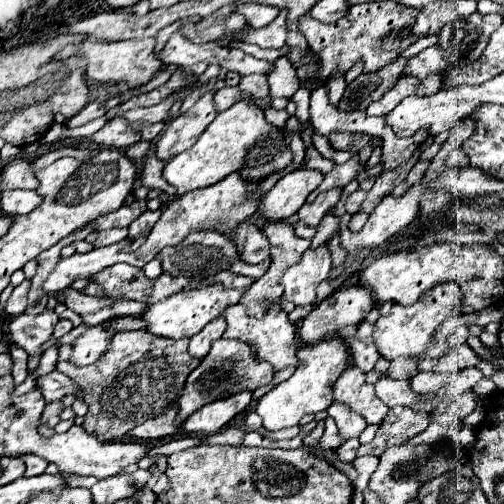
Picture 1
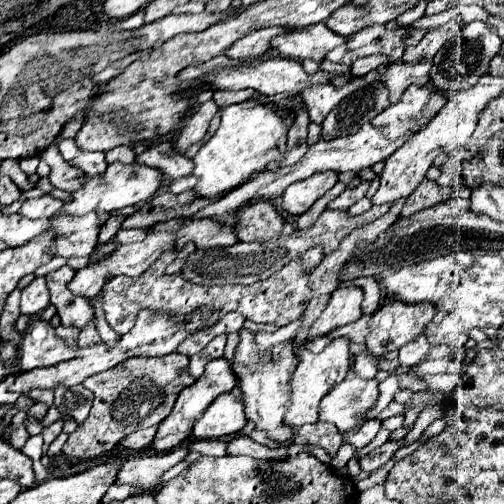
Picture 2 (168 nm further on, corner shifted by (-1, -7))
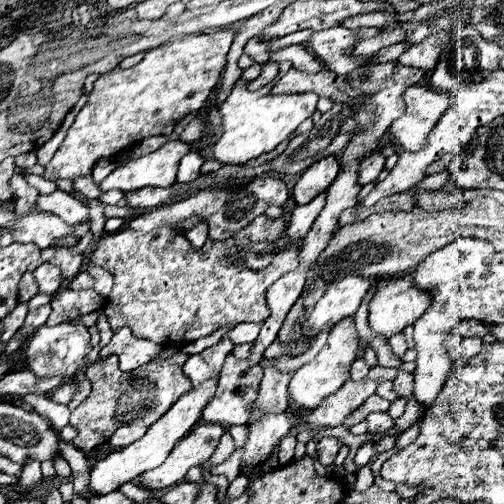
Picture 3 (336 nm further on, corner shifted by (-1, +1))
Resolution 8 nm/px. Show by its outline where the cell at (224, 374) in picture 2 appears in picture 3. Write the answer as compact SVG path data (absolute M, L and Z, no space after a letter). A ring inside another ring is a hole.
M207 380L203 384L199 384L197 388L193 388L191 392L187 392L185 396L181 396L171 410L167 412L167 416L163 416L163 420L157 420L143 438L139 438L137 442L129 444L127 448L121 448L113 454L109 454L105 460L99 460L93 468L91 468L91 484L89 490L95 494L109 494L113 490L119 490L125 482L131 482L133 478L137 478L139 474L157 468L165 462L165 458L169 456L169 452L173 450L173 446L199 422L199 412L207 406L207 402L213 398L217 388L217 380Z

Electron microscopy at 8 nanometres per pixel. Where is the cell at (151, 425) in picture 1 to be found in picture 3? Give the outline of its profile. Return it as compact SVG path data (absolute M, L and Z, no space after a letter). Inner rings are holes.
M131 424L131 426L121 426L121 428L109 438L109 444L115 446L115 448L123 448L123 446L129 446L129 444L133 444L135 440L139 440L145 432L147 432L147 428L143 428L143 426L135 426L135 424Z

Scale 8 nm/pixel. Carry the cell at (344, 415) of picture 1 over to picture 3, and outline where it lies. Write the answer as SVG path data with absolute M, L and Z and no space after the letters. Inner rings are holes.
M373 412L373 414L369 414L367 424L369 424L371 434L387 432L393 426L393 418L389 416L389 412Z

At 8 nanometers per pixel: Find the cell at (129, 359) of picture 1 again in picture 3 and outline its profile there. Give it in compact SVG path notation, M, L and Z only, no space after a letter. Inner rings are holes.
M177 352L163 362L147 362L133 372L121 372L117 356L103 358L87 370L87 378L93 384L89 398L85 398L71 414L71 426L79 430L73 446L83 452L107 442L111 434L123 424L155 424L177 400L187 394L193 386L183 374L183 364L187 362L185 352Z

